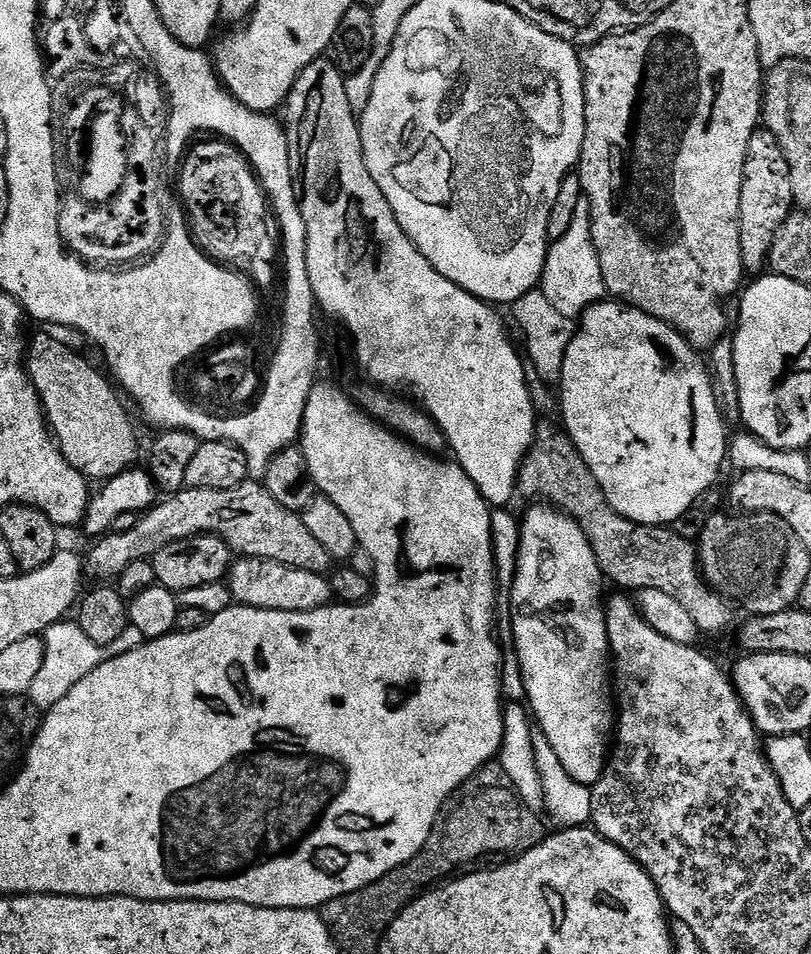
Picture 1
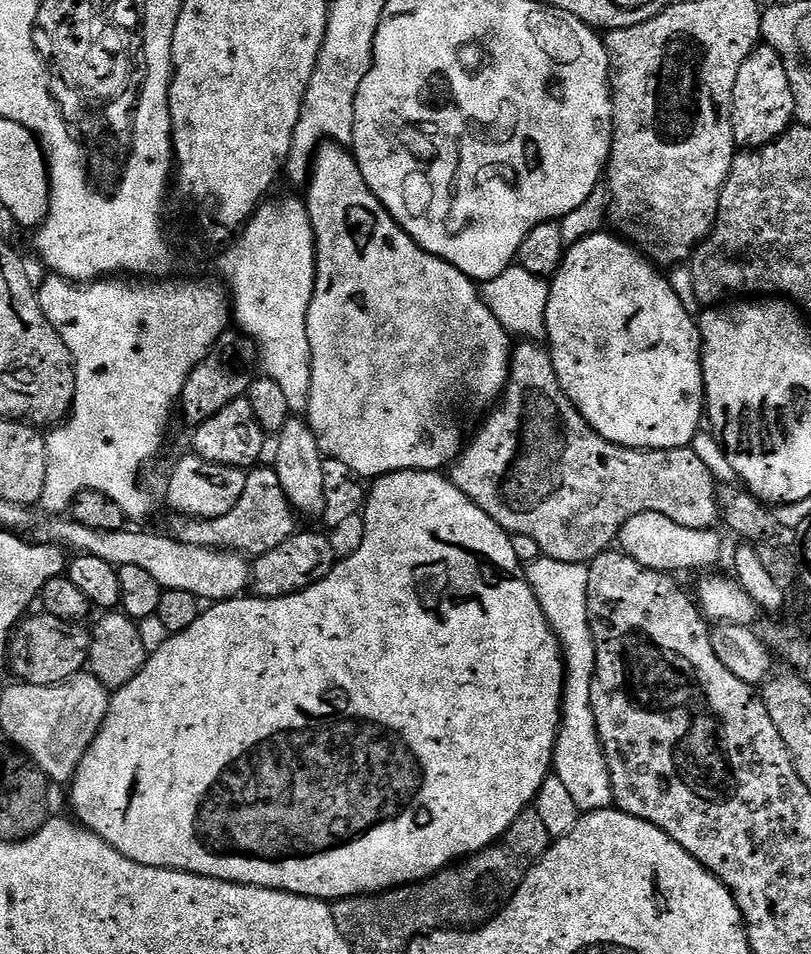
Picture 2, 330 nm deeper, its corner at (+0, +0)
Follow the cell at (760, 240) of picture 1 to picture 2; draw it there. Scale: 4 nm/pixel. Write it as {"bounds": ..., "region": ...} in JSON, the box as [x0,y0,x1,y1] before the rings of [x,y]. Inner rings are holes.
{"bounds":[732,46,795,149],"region":[[[757,46],[750,58],[742,62],[742,70],[738,70],[738,79],[734,81],[732,129],[737,149],[765,148],[792,127],[795,120],[795,98],[782,58],[772,48]]]}

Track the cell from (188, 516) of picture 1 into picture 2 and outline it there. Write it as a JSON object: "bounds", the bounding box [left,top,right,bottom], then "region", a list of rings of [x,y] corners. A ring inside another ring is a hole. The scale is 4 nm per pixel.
{"bounds":[10,615,92,686],"region":[[[29,615],[20,621],[10,640],[10,663],[17,681],[34,686],[54,686],[85,671],[92,634],[83,623],[57,616]]]}

